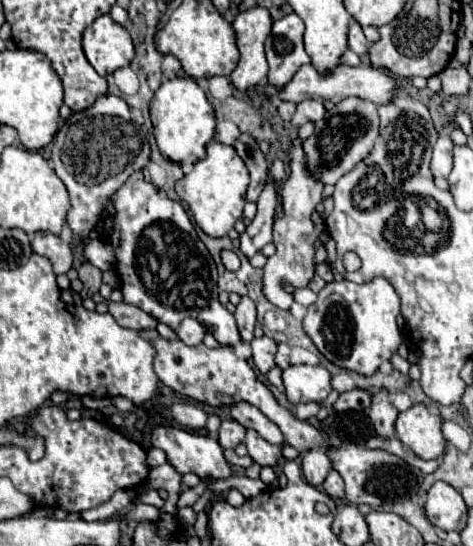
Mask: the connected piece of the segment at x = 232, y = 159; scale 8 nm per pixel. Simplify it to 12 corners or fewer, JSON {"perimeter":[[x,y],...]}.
{"perimeter":[[211,140],[175,182],[199,228],[227,236],[243,216],[249,172]]}

